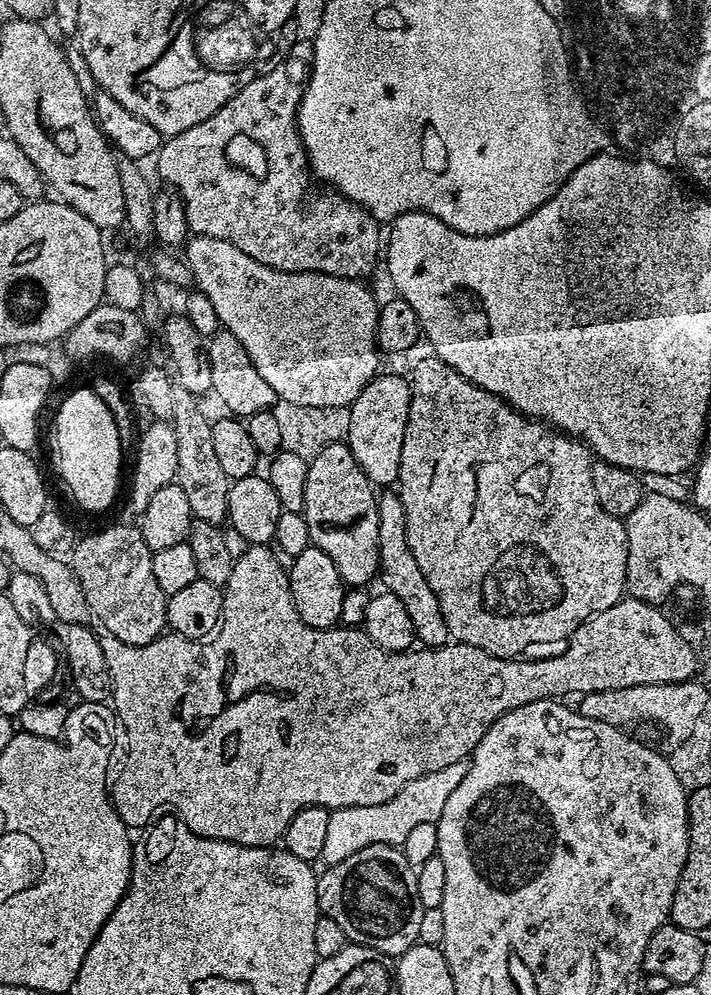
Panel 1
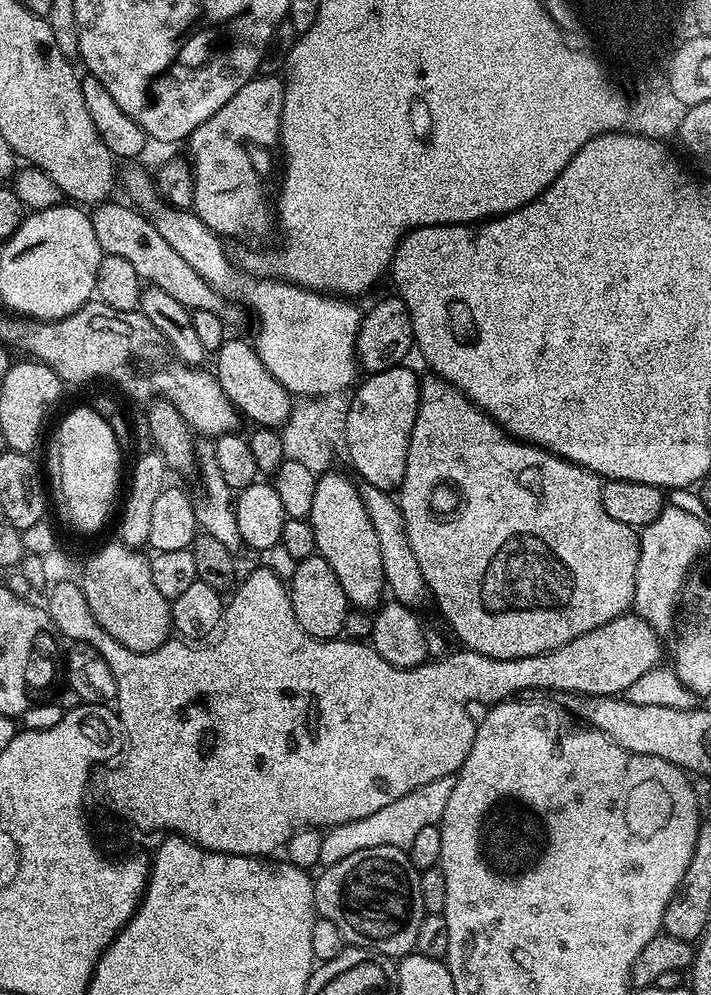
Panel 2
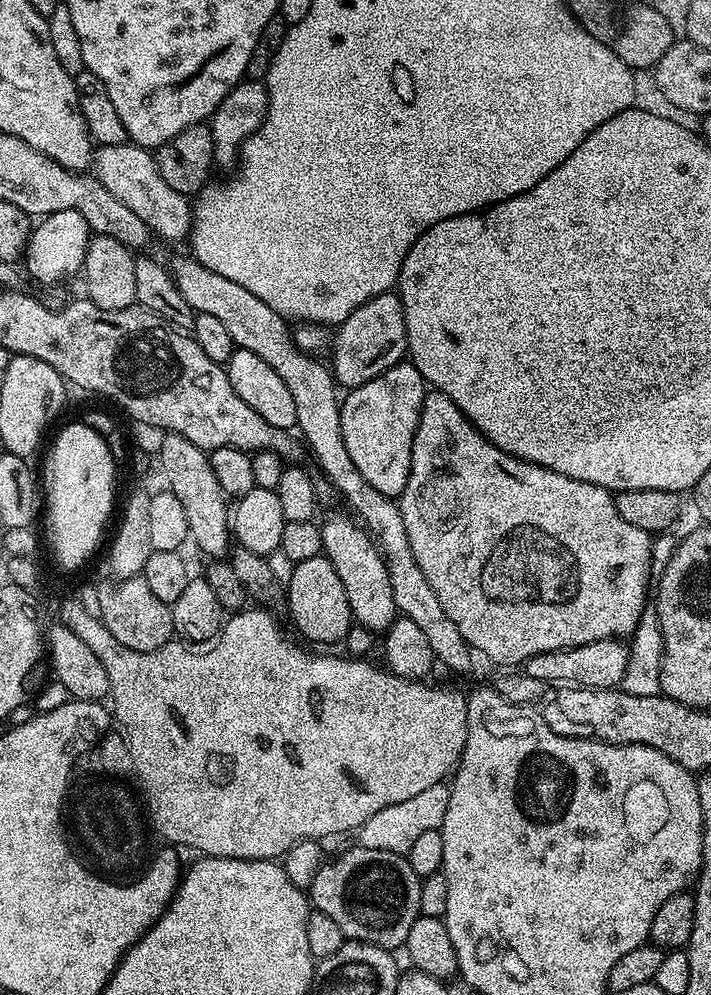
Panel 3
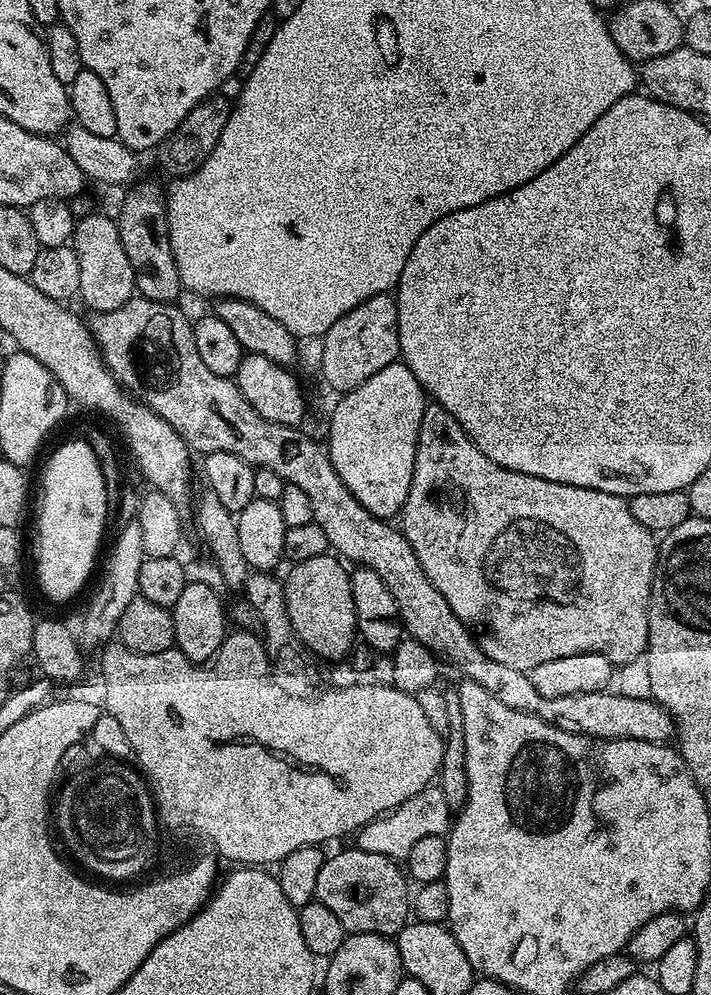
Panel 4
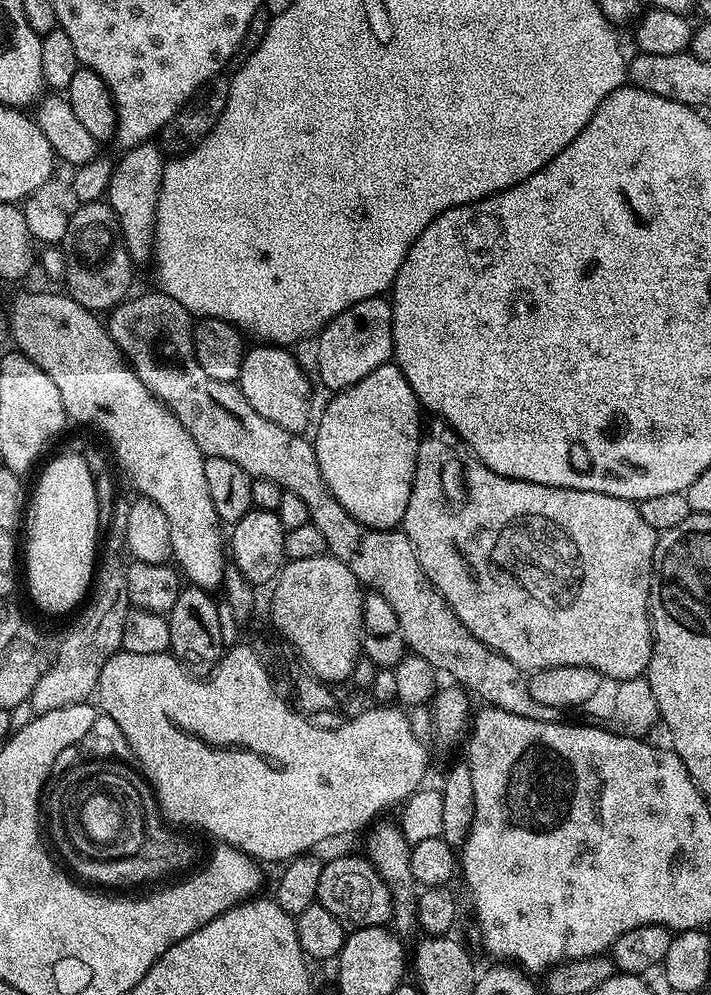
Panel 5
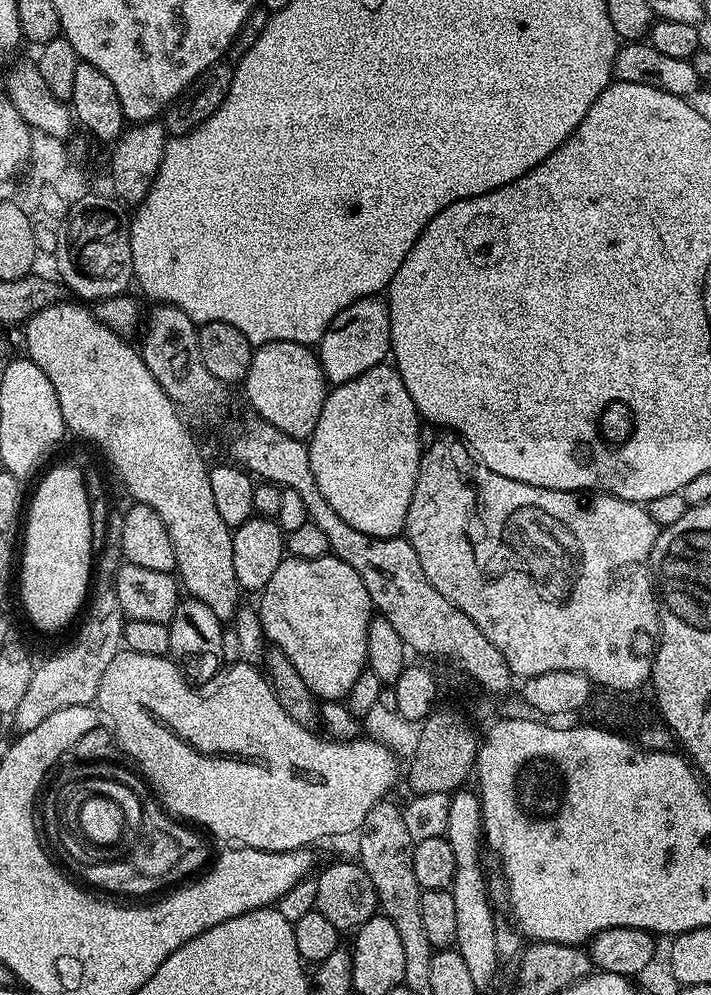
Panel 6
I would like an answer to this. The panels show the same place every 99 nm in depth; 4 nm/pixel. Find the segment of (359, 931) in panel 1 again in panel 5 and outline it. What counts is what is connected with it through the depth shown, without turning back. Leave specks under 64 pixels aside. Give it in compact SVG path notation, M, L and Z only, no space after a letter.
M340 856L337 860L329 859L325 863L322 878L318 878L317 901L345 926L369 928L387 925L392 918L390 890L376 873L371 861L360 856Z

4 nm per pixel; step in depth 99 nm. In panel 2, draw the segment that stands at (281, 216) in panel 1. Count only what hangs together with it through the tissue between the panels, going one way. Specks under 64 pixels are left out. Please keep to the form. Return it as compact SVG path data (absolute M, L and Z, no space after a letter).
M279 75L253 76L226 106L214 110L202 126L198 126L188 135L186 147L186 159L192 165L192 177L194 178L194 198L191 211L210 230L221 238L237 236L240 240L256 240L268 232L268 227L274 224L274 208L270 203L270 196L264 193L264 184L248 157L247 144L257 144L260 148L276 148L280 143L280 123L282 122L282 102L284 101L284 82Z

